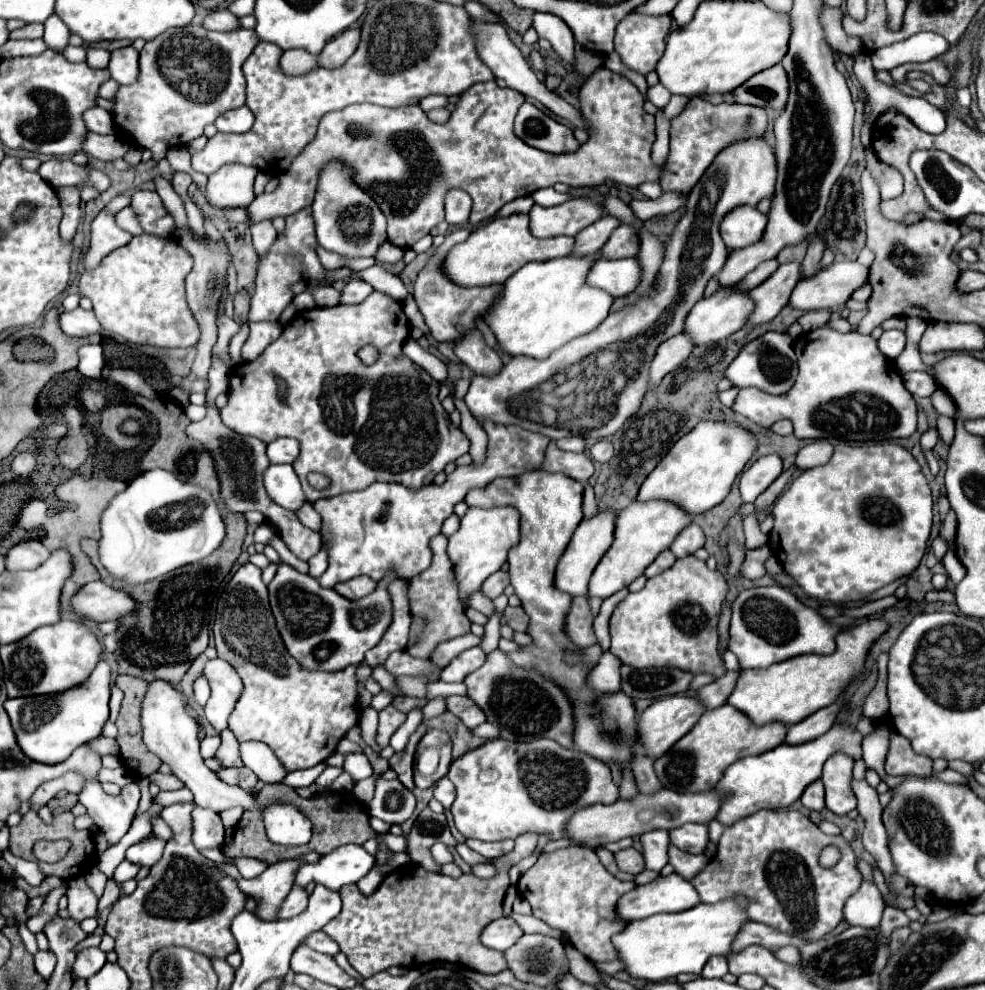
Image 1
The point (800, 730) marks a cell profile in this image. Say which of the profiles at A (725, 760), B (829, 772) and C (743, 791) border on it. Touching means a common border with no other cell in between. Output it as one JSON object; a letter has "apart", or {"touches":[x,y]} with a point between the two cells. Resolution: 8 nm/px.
{"A":{"touches":[786,734]},"B":"apart","C":{"touches":[809,739]}}

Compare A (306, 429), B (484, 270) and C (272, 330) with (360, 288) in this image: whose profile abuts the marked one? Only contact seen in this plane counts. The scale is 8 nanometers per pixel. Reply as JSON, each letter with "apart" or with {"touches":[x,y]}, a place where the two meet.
{"A":{"touches":[360,302]},"B":"apart","C":"apart"}

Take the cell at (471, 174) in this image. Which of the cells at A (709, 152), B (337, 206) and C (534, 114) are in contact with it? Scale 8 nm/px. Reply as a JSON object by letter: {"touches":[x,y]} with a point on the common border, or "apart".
{"A":{"touches":[662,174]},"B":{"touches":[357,186]},"C":{"touches":[534,146]}}

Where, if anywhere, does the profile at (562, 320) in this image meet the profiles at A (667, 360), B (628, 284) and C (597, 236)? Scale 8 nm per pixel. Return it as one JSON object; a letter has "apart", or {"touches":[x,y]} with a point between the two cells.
{"A":"apart","B":{"touches":[596,286]},"C":{"touches":[585,254]}}

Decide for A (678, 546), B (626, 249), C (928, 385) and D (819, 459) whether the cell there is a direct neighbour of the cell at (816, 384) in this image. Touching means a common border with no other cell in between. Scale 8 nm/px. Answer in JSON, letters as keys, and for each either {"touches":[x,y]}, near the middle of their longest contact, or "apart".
{"A":"apart","B":"apart","C":{"touches":[906,388]},"D":{"touches":[822,439]}}

